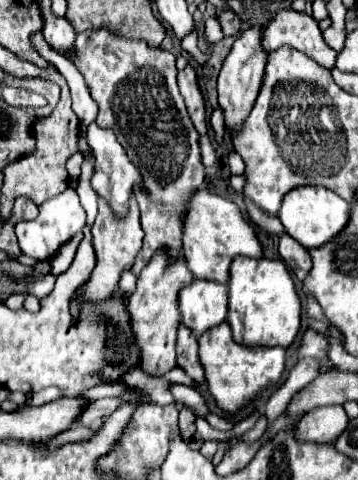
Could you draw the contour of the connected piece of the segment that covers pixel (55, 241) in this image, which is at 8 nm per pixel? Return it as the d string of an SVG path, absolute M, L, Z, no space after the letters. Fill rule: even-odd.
M66 190L60 196L46 200L40 206L40 214L34 220L18 222L16 224L16 238L18 238L18 244L26 256L52 258L60 250L62 244L66 244L78 230L84 228L84 224L86 224L86 212L80 206L76 192Z

